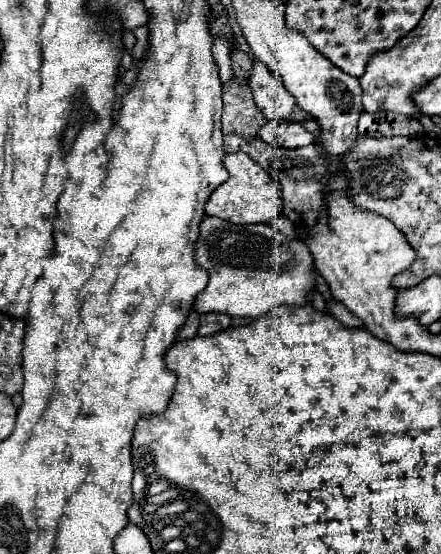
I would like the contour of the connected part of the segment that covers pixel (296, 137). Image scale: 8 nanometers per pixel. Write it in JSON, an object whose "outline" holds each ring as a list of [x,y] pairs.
{"outline":[[[267,121],[259,129],[259,137],[273,147],[285,147],[285,149],[305,147],[315,140],[311,133],[303,129],[301,123],[289,123],[289,121]]]}

